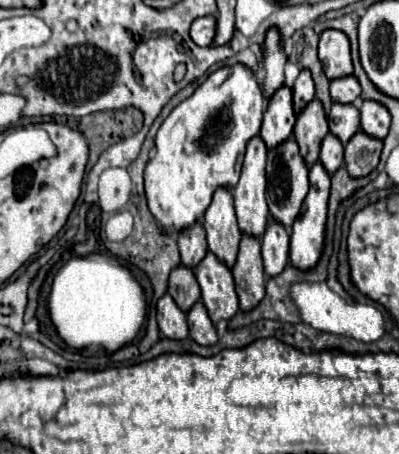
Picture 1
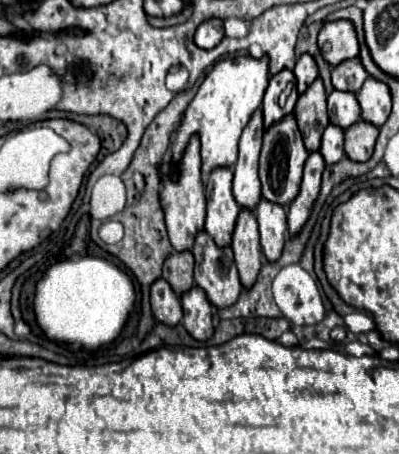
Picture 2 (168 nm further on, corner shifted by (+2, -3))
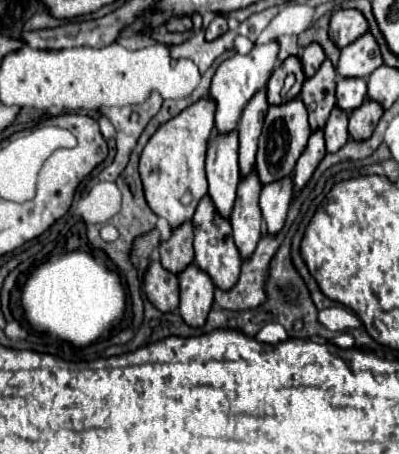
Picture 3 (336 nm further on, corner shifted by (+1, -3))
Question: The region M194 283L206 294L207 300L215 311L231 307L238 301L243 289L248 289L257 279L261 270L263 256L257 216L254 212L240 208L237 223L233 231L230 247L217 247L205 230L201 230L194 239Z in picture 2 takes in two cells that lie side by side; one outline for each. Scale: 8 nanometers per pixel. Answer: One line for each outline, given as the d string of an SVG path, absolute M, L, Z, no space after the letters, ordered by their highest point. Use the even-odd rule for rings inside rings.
M240 208L230 247L241 286L248 289L257 279L263 262L257 216L254 212Z
M201 230L194 239L192 253L194 255L194 283L206 294L207 300L214 307L215 311L231 307L238 301L243 290L238 269L235 264L234 254L231 247L217 247L205 230Z

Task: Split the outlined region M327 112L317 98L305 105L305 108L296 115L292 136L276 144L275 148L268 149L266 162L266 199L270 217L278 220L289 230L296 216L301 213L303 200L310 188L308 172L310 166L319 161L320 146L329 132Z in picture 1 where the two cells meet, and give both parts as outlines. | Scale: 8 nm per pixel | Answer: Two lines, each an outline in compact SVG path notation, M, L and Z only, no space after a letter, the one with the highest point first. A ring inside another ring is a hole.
M313 98L296 115L292 134L308 167L319 161L320 146L329 131L327 112L320 100Z
M293 136L276 144L275 148L268 149L266 162L266 199L270 217L278 220L280 224L289 230L296 216L301 213L303 200L305 200L310 188L308 172L310 167L301 156L297 140Z

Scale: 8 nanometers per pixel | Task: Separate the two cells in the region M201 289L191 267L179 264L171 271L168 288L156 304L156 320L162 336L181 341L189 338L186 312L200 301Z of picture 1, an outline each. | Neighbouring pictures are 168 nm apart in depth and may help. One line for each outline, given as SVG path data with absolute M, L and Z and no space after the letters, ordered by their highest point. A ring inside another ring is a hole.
M179 264L170 273L166 293L173 297L183 312L188 312L191 306L200 301L201 298L201 289L195 277L194 269Z
M169 293L161 296L156 304L156 320L162 336L181 341L189 338L189 327L186 313L179 308Z

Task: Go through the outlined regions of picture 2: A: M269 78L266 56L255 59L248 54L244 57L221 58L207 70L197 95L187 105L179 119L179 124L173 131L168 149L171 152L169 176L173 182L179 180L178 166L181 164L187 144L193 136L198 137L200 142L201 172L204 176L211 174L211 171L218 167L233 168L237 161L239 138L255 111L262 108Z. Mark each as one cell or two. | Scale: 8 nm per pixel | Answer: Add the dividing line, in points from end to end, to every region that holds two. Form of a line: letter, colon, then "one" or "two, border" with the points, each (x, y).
A: one

